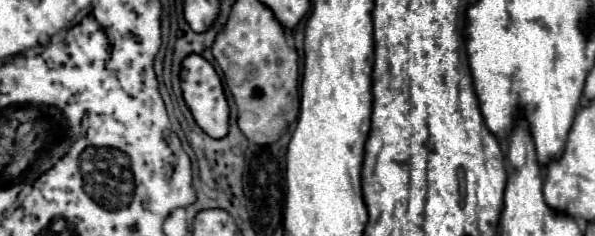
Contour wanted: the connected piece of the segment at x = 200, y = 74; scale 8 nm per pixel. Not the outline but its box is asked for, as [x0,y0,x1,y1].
[181,55,229,139]

